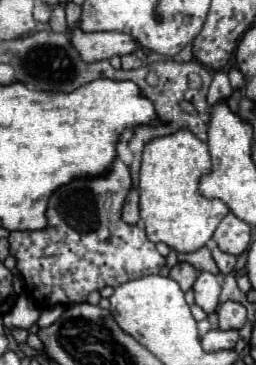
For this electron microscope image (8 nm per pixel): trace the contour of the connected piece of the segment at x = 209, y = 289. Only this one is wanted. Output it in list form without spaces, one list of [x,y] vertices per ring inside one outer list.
[[[208,271],[198,273],[192,291],[194,291],[196,305],[200,305],[206,313],[216,311],[221,293],[221,283],[218,275],[212,275]]]

